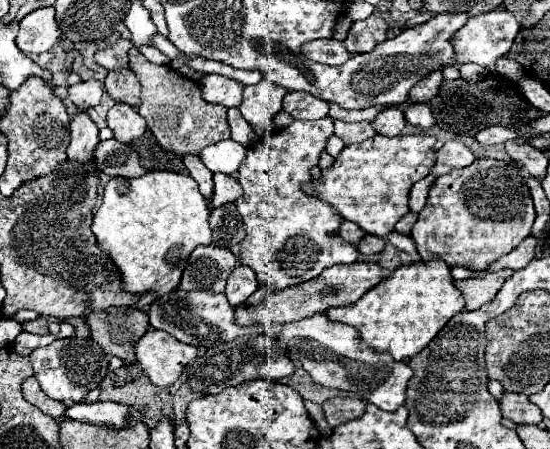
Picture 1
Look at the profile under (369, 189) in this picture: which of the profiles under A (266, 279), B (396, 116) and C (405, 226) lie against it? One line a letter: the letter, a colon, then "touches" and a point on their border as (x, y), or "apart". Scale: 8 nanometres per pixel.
A: touches (322, 200)
B: touches (389, 136)
C: touches (400, 218)

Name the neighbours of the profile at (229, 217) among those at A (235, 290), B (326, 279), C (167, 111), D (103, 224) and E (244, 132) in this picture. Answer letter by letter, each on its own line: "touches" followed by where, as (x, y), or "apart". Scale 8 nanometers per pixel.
A: apart
B: apart
C: apart
D: touches (209, 226)
E: apart

